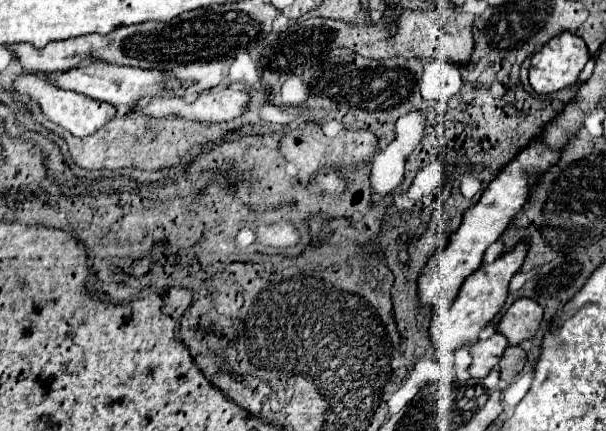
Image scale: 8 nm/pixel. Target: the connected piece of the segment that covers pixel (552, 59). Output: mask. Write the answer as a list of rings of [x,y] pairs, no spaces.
[[[561,32],[553,36],[539,52],[533,54],[529,68],[529,84],[537,94],[551,94],[567,86],[573,86],[577,84],[579,74],[587,64],[587,60],[589,60],[589,50],[587,44],[583,44],[583,38],[571,32]]]

